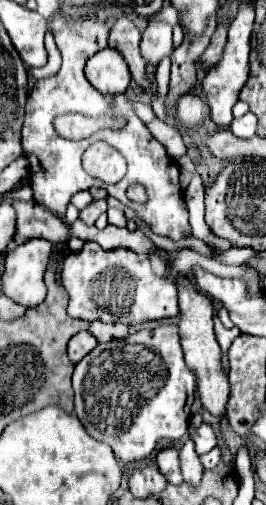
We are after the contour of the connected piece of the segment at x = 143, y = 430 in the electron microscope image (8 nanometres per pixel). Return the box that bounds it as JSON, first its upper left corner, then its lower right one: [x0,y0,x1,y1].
[73,324,195,462]

